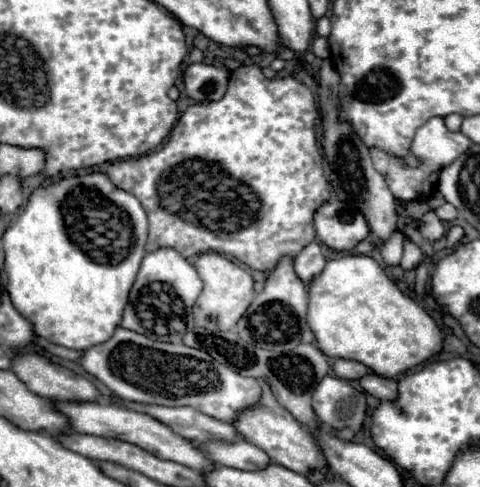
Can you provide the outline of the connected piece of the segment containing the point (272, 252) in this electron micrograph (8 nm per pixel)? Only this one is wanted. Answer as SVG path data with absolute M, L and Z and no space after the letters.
M239 66L237 70L231 72L229 78L229 88L225 92L225 96L217 102L201 102L201 104L191 104L181 118L177 120L167 144L157 150L157 152L149 152L141 158L131 158L131 160L121 160L121 162L113 162L107 168L107 176L109 180L117 186L123 188L125 192L133 194L141 206L147 212L149 218L149 238L147 238L147 252L159 250L159 248L175 248L177 252L181 252L181 256L191 258L203 252L219 252L219 254L227 254L237 258L239 262L247 264L253 270L261 270L261 272L271 272L275 268L275 264L283 258L283 256L291 256L295 258L309 242L315 240L315 226L313 226L313 216L315 212L329 200L331 196L331 186L323 174L323 166L321 166L321 154L317 150L317 142L315 142L315 120L317 120L317 110L315 110L315 100L311 90L301 84L299 80L295 80L293 76L287 78L275 78L269 80L263 76L259 66Z

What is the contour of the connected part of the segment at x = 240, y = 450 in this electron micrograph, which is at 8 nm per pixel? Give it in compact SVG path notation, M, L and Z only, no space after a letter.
M207 442L199 446L205 452L211 452L211 460L219 462L221 466L231 466L237 470L263 470L273 464L267 452L253 446L251 442Z

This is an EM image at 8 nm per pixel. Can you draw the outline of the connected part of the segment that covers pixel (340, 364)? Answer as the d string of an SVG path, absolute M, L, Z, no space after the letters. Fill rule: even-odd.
M343 358L333 362L333 372L335 372L335 376L339 376L343 380L361 380L363 376L369 374L369 370L361 362L343 360Z

